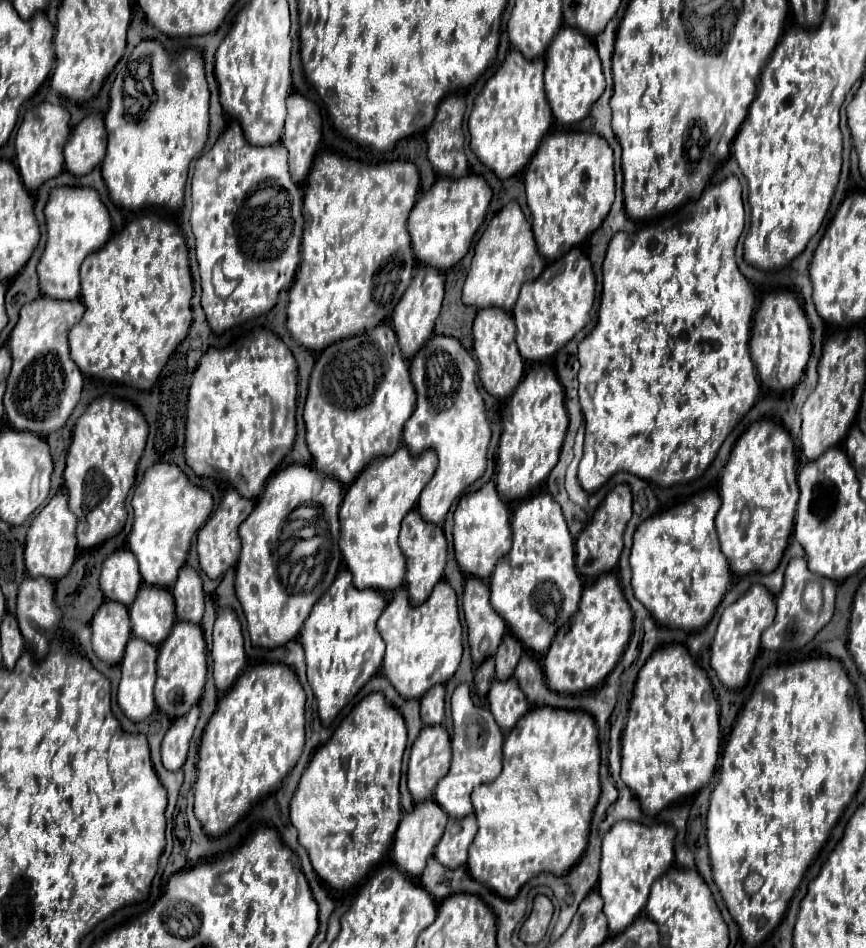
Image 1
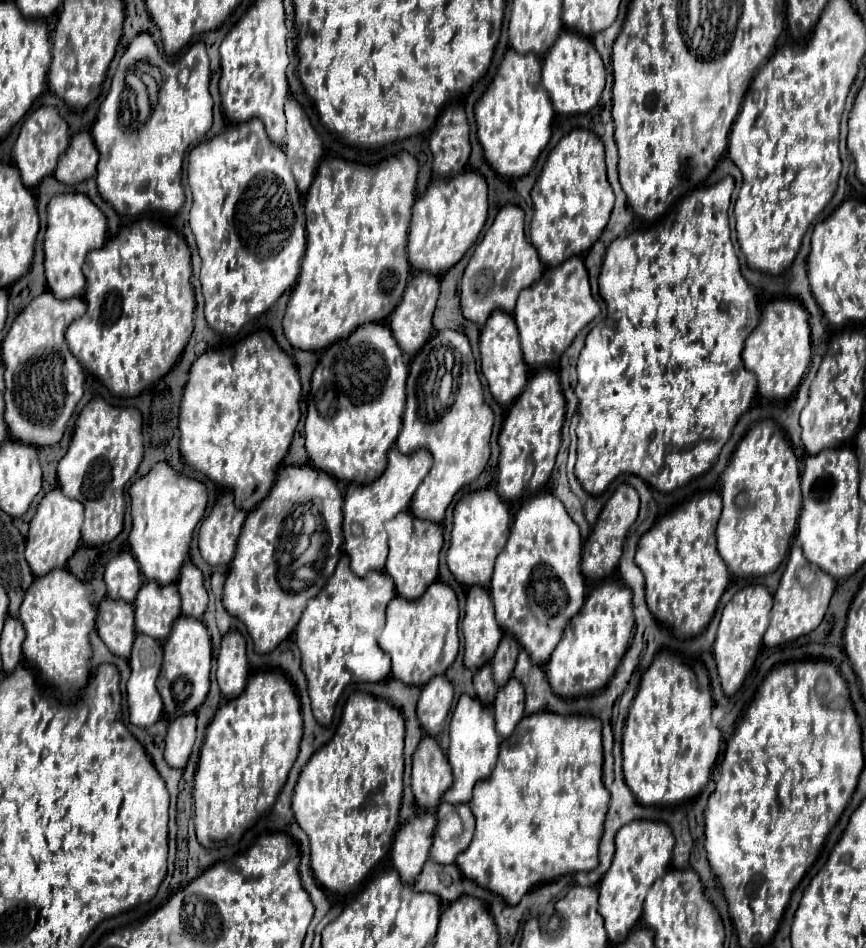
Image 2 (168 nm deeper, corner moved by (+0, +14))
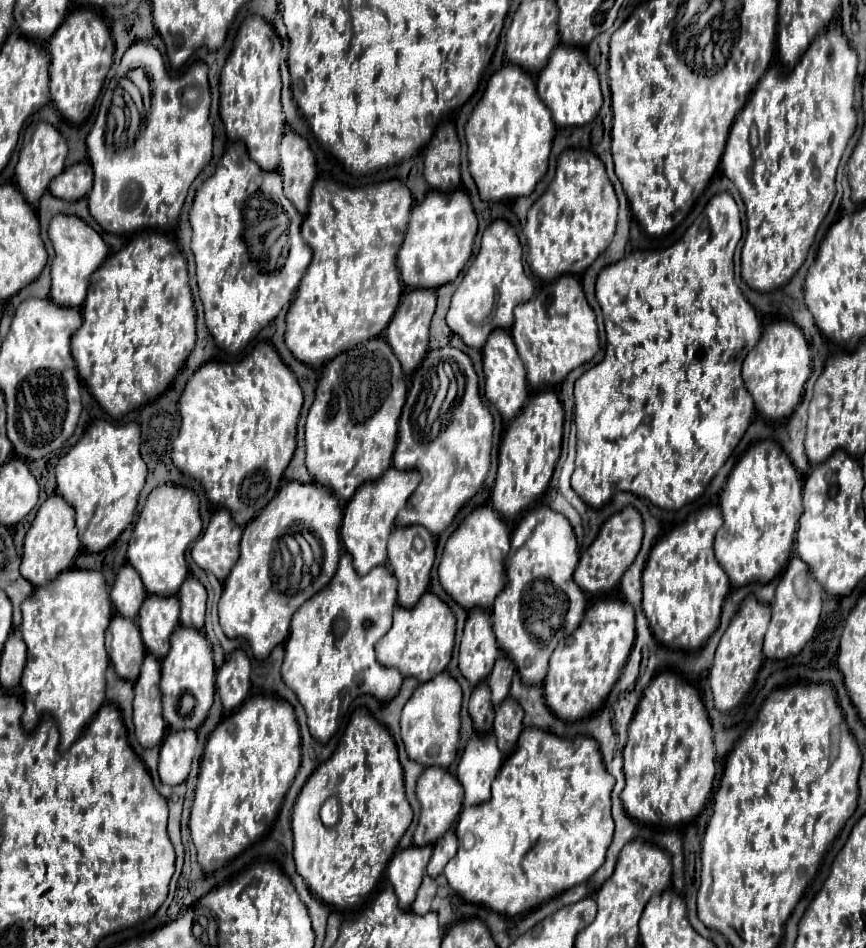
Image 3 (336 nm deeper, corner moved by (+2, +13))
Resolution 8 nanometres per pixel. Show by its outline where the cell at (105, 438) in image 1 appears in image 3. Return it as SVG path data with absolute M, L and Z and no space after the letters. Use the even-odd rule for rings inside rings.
M97 419L55 467L57 493L75 509L79 539L89 553L99 553L113 545L133 521L139 493L147 475L147 465L139 453L139 433L141 431L135 421L115 427L103 419Z

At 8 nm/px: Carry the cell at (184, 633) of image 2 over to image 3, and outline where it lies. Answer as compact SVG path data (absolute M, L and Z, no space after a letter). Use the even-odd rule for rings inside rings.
M177 627L171 635L171 651L161 661L163 717L169 729L199 729L205 721L215 695L213 651L205 635L193 627Z

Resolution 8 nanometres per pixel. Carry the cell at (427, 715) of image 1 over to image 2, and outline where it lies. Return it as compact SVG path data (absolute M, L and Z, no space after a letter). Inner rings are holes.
M445 676L431 678L421 692L419 704L417 704L417 718L421 728L437 736L441 732L441 726L451 710L453 704L453 686Z

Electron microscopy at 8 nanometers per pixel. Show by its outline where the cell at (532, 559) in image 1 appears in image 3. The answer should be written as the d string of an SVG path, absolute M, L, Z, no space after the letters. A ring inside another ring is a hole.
M547 505L535 507L525 513L525 517L519 521L511 537L511 551L507 555L509 585L497 595L491 617L493 617L493 633L497 637L499 649L503 649L505 653L509 653L509 657L513 657L513 663L517 665L521 681L525 681L527 685L543 683L553 649L561 639L565 639L577 629L577 625L585 615L587 597L573 581L573 569L577 561L579 561L577 541L569 521L561 513L555 513Z

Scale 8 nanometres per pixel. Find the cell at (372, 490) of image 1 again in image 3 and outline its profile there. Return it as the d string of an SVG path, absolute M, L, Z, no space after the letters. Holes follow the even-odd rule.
M391 467L389 473L381 477L381 481L373 481L373 485L363 485L355 493L353 501L349 501L341 525L341 539L345 543L345 549L353 557L353 567L357 575L365 575L373 567L385 565L387 537L395 527L395 517L413 493L413 489L419 485L419 481L421 475L417 475L415 471L397 471L395 467Z

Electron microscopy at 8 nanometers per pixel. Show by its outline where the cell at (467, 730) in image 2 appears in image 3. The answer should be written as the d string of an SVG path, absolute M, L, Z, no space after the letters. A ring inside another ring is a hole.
M487 733L485 737L481 735L473 735L461 755L461 761L459 761L459 767L457 767L457 779L461 781L463 789L465 789L465 805L479 805L481 801L489 801L489 793L491 793L491 783L499 771L503 763L503 755L501 751L497 749L497 743L495 743L495 737L493 733Z

